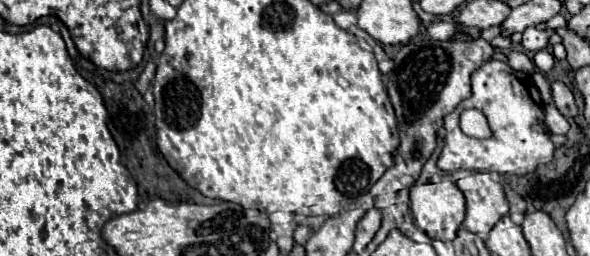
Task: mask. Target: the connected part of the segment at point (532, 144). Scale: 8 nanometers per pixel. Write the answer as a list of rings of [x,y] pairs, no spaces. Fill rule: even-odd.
[[[496,59],[484,63],[478,71],[472,73],[472,97],[462,101],[448,117],[444,117],[444,127],[446,127],[446,137],[444,137],[442,153],[436,161],[436,167],[440,171],[470,169],[470,171],[496,171],[496,173],[508,173],[508,175],[526,175],[526,173],[532,173],[538,165],[552,161],[554,149],[556,149],[552,139],[550,139],[550,131],[544,125],[544,107],[542,107],[542,99],[540,99],[540,93],[538,93],[536,85],[532,83],[530,77],[518,75],[506,61],[496,61]],[[472,107],[480,109],[488,119],[488,125],[494,133],[488,141],[468,137],[458,127],[460,113],[464,109],[472,109]]]

